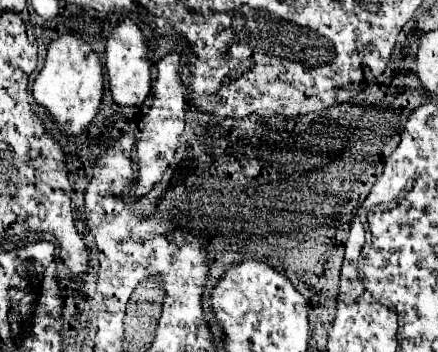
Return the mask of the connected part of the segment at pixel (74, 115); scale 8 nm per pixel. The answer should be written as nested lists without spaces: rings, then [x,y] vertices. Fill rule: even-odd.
[[[74,34],[60,36],[48,46],[44,68],[36,76],[32,92],[36,102],[50,112],[50,116],[58,122],[64,134],[74,136],[84,132],[96,116],[104,94],[104,74],[100,56],[82,38],[76,38]]]

